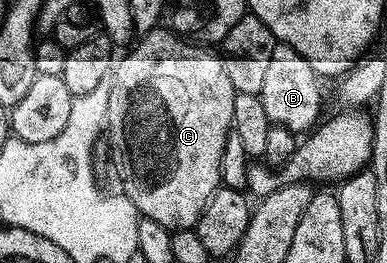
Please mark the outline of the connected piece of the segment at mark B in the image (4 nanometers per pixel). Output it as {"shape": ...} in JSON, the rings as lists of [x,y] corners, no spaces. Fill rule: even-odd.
{"shape":[[[277,42],[259,93],[262,109],[266,109],[268,120],[273,125],[285,127],[286,130],[293,133],[311,132],[321,118],[319,82],[321,83],[321,80],[315,69],[294,48],[286,46],[285,43]]]}

